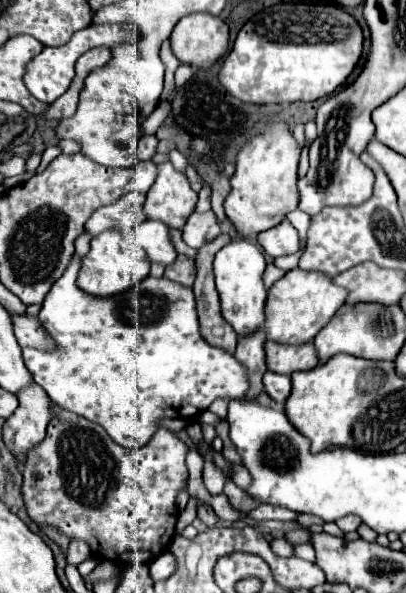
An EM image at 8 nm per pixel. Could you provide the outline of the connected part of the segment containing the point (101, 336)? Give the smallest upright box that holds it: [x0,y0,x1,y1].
[23,258,249,450]

